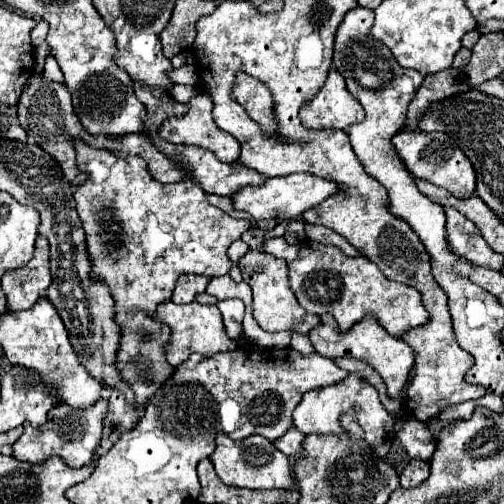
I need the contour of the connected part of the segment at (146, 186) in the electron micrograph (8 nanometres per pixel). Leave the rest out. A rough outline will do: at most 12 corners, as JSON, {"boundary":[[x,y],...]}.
{"boundary":[[83,141],[75,191],[93,277],[115,299],[99,457],[173,375],[151,317],[179,275],[227,275],[251,227],[191,179]]}

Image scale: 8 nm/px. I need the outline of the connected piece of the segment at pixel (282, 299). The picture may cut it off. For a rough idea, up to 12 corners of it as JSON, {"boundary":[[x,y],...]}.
{"boundary":[[249,251],[239,268],[265,331],[321,321],[293,297],[285,259]]}

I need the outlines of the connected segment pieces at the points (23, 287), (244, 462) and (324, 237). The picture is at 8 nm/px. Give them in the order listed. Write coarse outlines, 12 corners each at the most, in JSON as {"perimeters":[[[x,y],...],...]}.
{"perimeters":[[[39,235],[33,259],[7,271],[7,309],[23,311],[49,285],[49,243]],[[217,433],[219,479],[247,489],[293,489],[287,457],[269,439]],[[305,225],[305,235],[313,241],[339,247],[357,257],[357,249],[339,233],[321,225]]]}

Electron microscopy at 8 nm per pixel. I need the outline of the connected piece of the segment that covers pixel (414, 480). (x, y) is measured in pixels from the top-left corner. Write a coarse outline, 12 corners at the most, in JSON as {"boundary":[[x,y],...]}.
{"boundary":[[409,459],[401,471],[401,487],[411,489],[429,477],[429,463]]}

